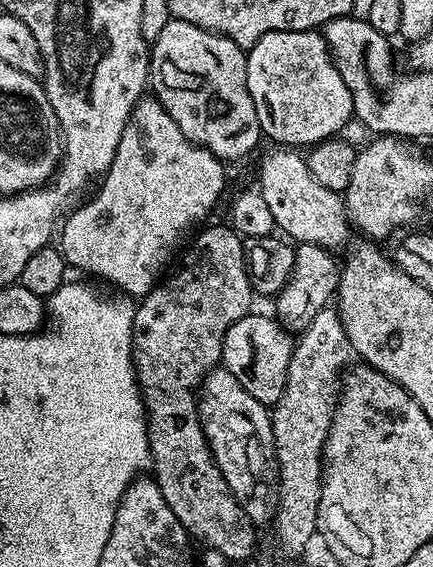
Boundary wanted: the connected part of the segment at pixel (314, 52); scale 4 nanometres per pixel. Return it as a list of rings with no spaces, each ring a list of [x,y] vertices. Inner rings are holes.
[[[317,30],[267,32],[267,36],[263,36],[256,44],[248,47],[245,71],[247,92],[251,92],[251,100],[259,116],[261,133],[266,139],[270,138],[273,144],[280,144],[285,148],[315,146],[325,138],[340,135],[349,118],[351,122],[354,117],[351,92],[347,84],[343,84],[343,76],[339,76],[339,68],[333,62],[329,45],[325,43],[324,33]]]

